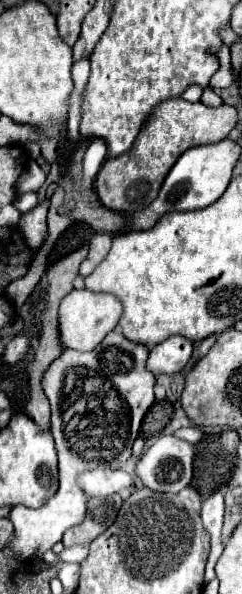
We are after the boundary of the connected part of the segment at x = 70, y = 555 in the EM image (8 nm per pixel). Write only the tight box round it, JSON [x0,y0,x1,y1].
[59,546,89,562]

